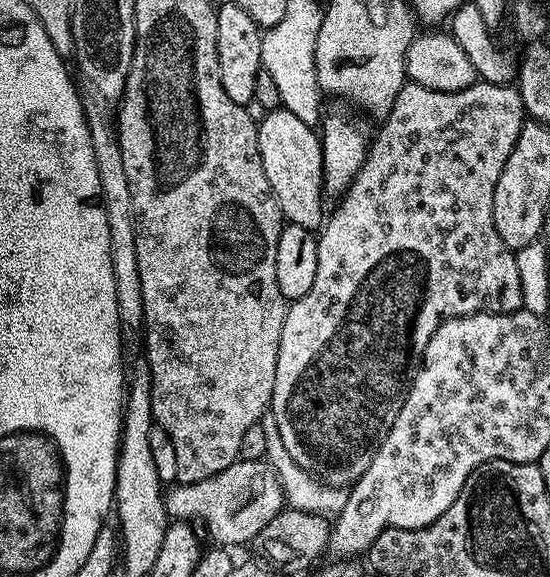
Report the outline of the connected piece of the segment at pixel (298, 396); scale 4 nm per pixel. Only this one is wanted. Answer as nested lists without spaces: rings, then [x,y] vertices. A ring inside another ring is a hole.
[[[407,81],[402,87],[400,93],[396,96],[396,100],[390,109],[390,115],[381,119],[378,135],[373,135],[372,141],[369,143],[366,159],[364,164],[358,170],[358,174],[352,180],[352,184],[346,189],[345,194],[337,199],[338,207],[334,210],[334,215],[325,219],[324,225],[321,227],[320,233],[317,235],[318,255],[316,256],[316,280],[312,280],[312,288],[308,288],[308,292],[304,296],[293,299],[286,307],[286,319],[284,320],[284,328],[280,332],[280,352],[276,360],[276,384],[274,385],[274,395],[270,401],[270,410],[276,416],[277,427],[280,430],[280,437],[284,440],[284,446],[287,448],[289,455],[296,464],[307,471],[307,473],[317,478],[319,482],[328,486],[337,486],[339,488],[349,488],[358,481],[360,476],[364,476],[364,472],[368,468],[368,464],[372,464],[372,460],[376,456],[376,452],[381,448],[382,442],[388,436],[388,432],[392,428],[392,424],[396,420],[396,416],[400,412],[400,408],[406,399],[406,392],[410,388],[412,375],[421,359],[424,348],[428,344],[428,340],[432,340],[432,336],[436,332],[436,328],[440,328],[440,324],[448,318],[460,318],[463,314],[511,314],[513,310],[523,309],[522,304],[522,285],[520,284],[520,272],[518,271],[518,259],[515,251],[508,249],[504,244],[504,240],[500,240],[500,232],[496,232],[496,224],[492,220],[492,196],[496,188],[496,180],[500,180],[500,172],[504,172],[504,164],[508,160],[508,156],[512,152],[512,148],[516,144],[516,136],[520,136],[520,128],[527,122],[526,109],[520,100],[520,92],[517,85],[502,85],[500,83],[488,83],[484,81],[473,82],[468,88],[464,88],[460,92],[436,92],[424,88],[420,84]]]

